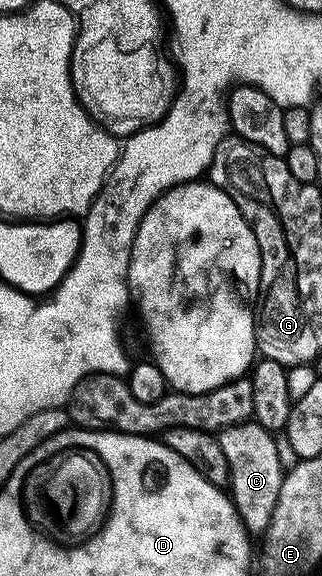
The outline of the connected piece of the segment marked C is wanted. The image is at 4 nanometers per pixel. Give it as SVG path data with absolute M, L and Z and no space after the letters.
M251 419L244 422L243 425L230 425L227 429L221 430L217 434L220 447L224 451L224 459L228 459L230 468L230 483L228 486L229 496L232 498L238 518L246 527L247 534L254 533L265 534L270 528L270 520L274 514L276 503L280 499L280 487L284 476L282 469L282 457L278 454L278 445L275 438L265 429L260 427L257 421Z

